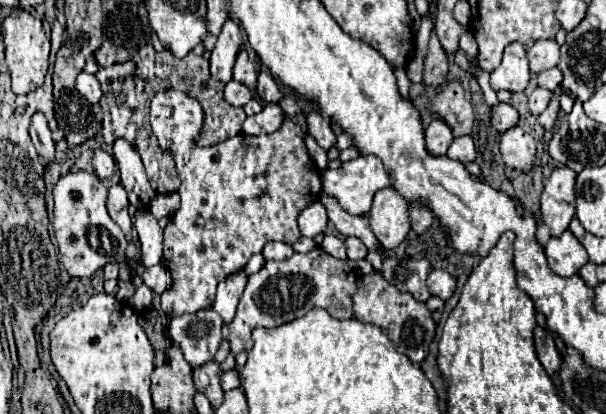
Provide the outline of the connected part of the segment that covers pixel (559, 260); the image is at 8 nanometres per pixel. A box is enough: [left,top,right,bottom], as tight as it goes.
[545,230,589,276]

